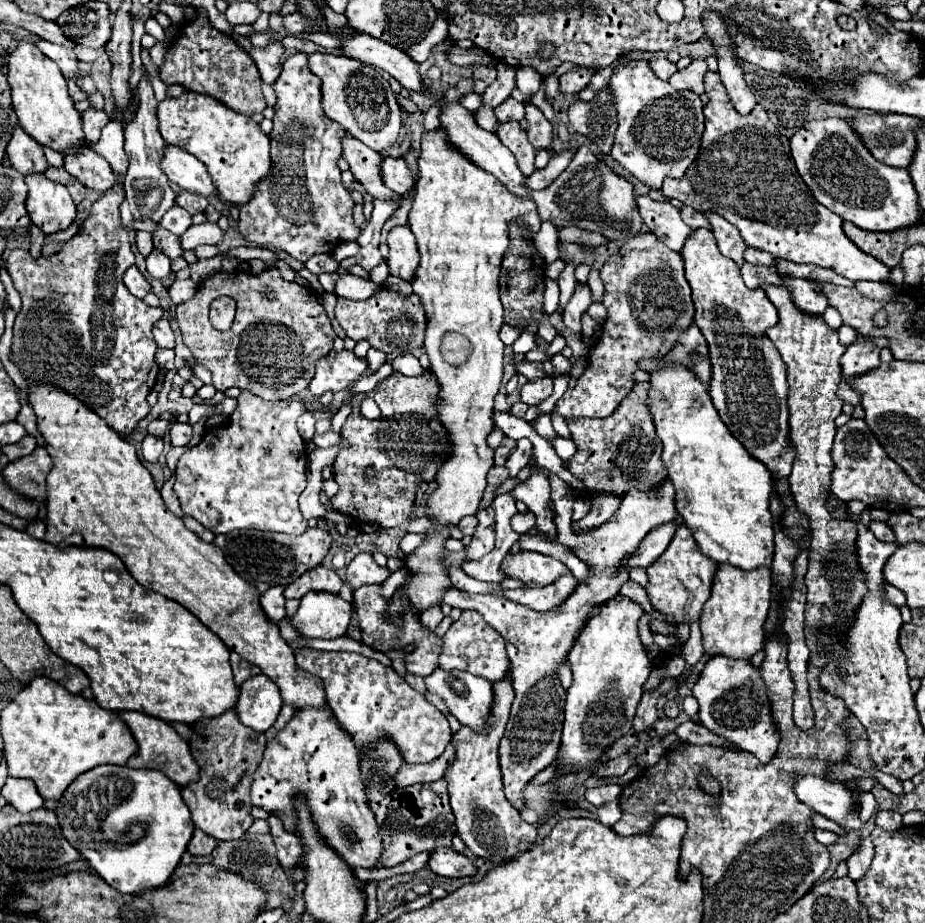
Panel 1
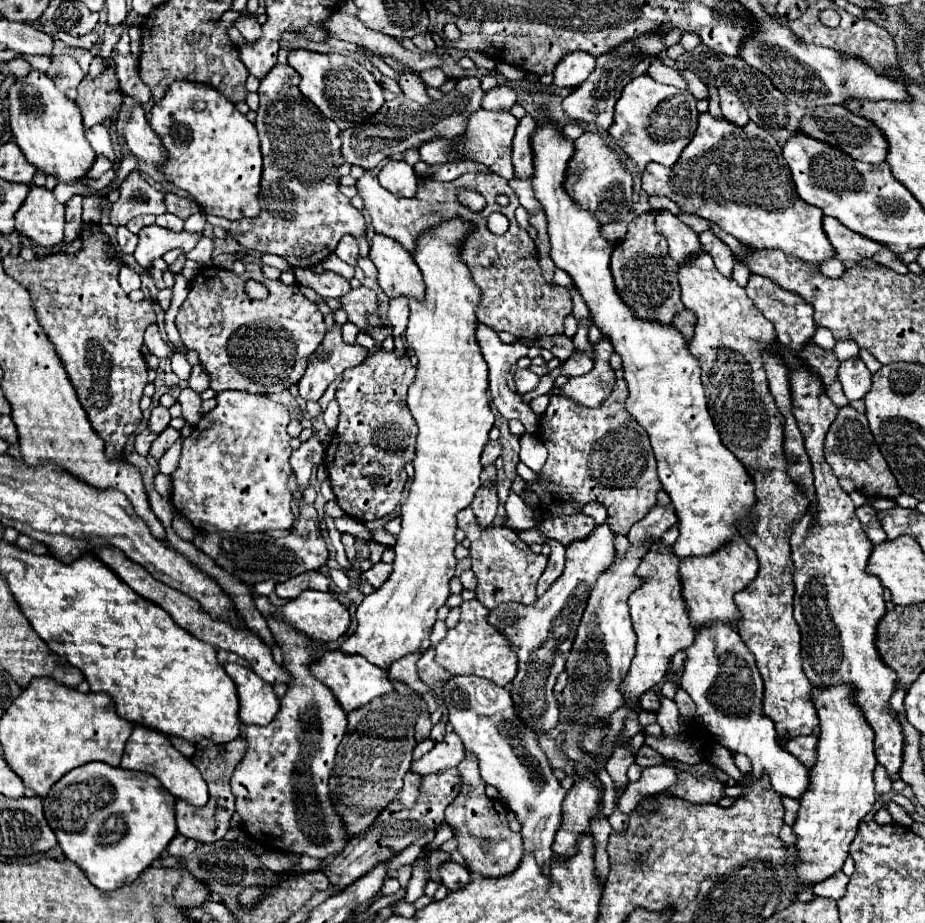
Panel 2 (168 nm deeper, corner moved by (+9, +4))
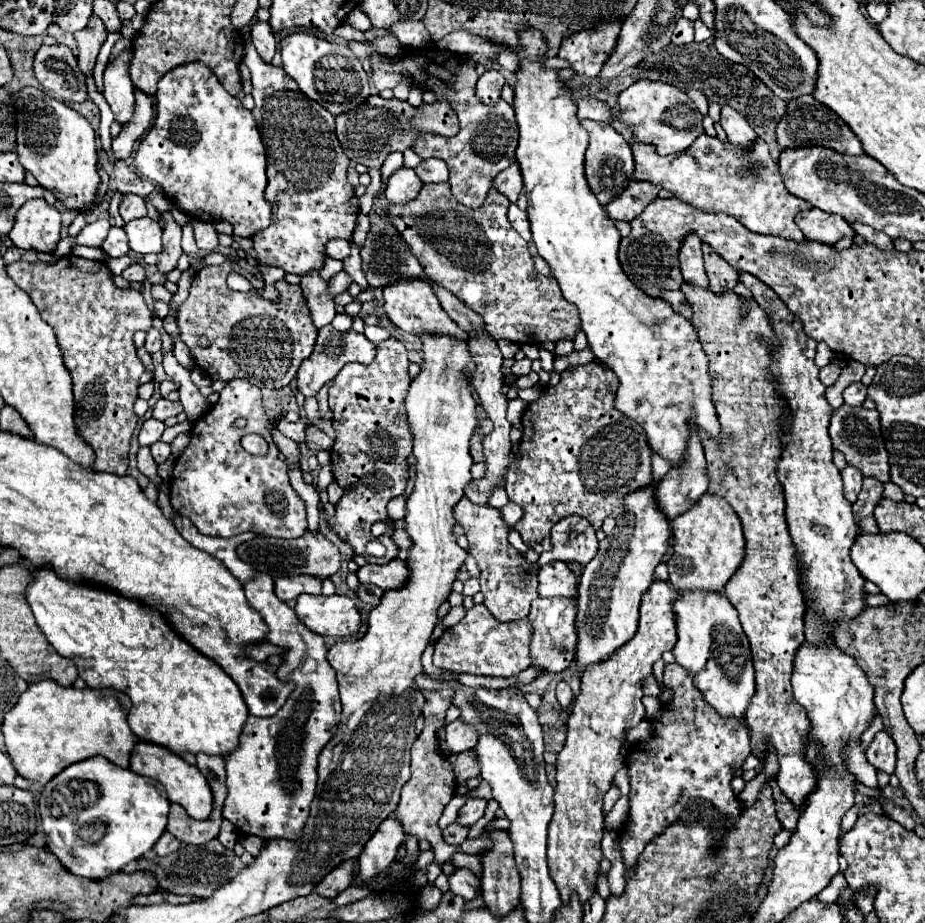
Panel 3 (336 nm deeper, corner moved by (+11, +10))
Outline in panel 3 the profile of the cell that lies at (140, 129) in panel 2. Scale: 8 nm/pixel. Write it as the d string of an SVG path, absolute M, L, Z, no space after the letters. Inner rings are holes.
M124 51L118 59L114 59L112 63L106 65L104 71L104 91L102 95L106 97L114 119L120 125L130 123L130 119L134 117L134 109L136 109L136 97L134 97L134 85L128 77L128 65L130 65L130 51Z

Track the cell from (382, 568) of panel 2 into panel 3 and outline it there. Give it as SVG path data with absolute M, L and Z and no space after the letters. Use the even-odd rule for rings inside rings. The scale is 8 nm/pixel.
M392 559L384 565L364 565L358 569L356 575L360 583L372 583L380 589L398 589L398 585L404 583L408 569L404 569L404 561Z

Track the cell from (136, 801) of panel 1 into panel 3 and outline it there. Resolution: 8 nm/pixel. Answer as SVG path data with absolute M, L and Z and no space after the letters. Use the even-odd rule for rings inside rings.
M90 757L66 767L42 789L38 799L48 849L68 871L94 881L110 877L130 861L136 861L146 851L150 851L166 829L168 807L170 801L158 781L138 775L132 769L116 767L106 757Z

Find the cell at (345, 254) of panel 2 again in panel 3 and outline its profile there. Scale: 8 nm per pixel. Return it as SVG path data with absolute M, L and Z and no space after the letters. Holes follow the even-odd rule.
M332 239L326 245L326 255L332 259L346 259L350 255L350 241L346 239Z

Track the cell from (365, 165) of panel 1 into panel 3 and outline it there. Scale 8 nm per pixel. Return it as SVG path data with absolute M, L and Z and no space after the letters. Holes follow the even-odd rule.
M426 183L416 199L404 205L390 203L384 215L424 267L428 281L448 289L480 313L494 339L534 345L574 339L580 325L578 309L564 299L552 275L532 277L534 259L528 243L506 219L508 205L508 197L492 187L482 207L468 209L454 201L448 183Z

